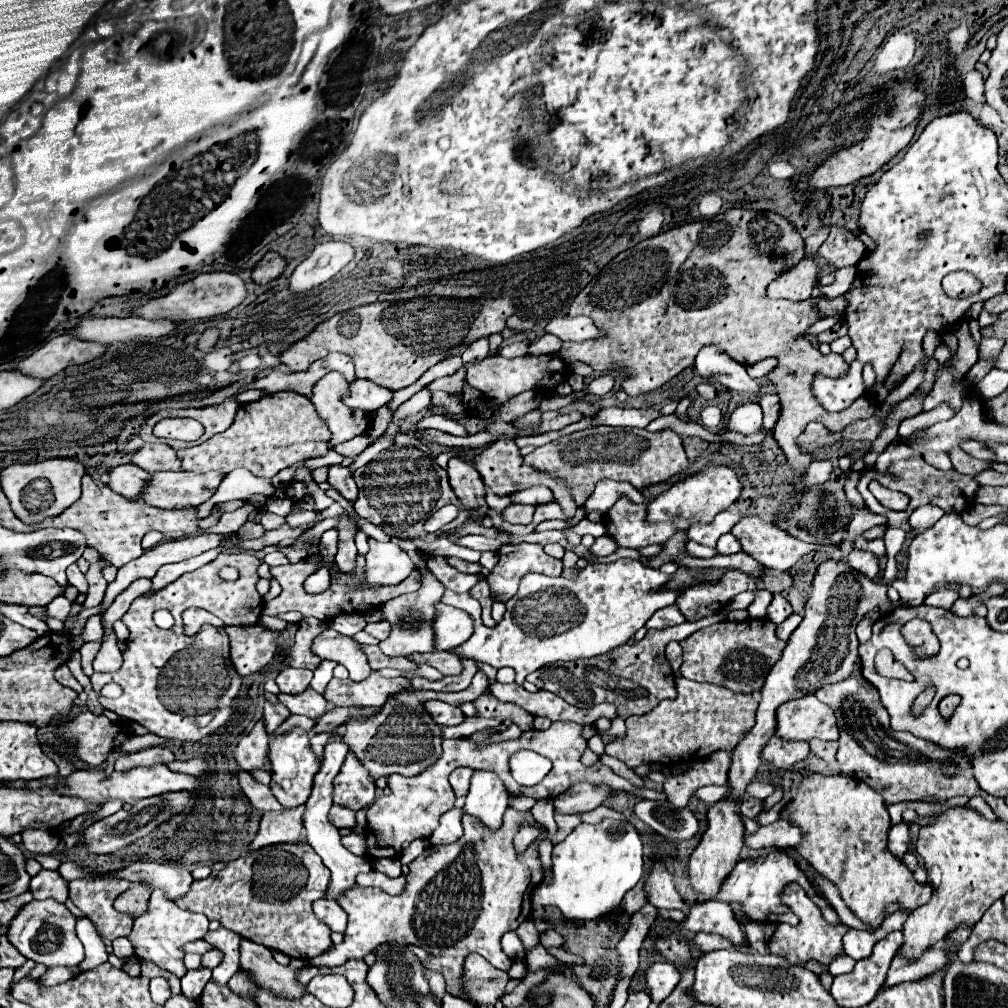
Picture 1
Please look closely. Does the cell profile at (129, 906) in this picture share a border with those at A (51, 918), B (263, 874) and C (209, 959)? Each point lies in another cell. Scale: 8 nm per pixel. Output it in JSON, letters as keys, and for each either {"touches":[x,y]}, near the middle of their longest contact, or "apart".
{"A":"apart","B":"apart","C":"apart"}

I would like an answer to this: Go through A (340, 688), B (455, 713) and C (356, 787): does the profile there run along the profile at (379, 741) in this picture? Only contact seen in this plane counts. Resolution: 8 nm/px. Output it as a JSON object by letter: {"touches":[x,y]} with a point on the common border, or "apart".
{"A":{"touches":[396,696]},"B":{"touches":[429,715]},"C":{"touches":[363,765]}}

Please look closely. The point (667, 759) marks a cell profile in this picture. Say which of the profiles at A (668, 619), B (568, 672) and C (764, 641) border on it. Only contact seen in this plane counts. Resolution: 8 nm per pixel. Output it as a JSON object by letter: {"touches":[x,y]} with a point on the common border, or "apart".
{"A":"apart","B":{"touches":[658,704]},"C":{"touches":[717,685]}}

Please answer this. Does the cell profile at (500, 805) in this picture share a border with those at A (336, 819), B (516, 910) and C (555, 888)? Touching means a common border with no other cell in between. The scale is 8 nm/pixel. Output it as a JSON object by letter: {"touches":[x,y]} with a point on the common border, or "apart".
{"A":"apart","B":{"touches":[483,825]},"C":"apart"}

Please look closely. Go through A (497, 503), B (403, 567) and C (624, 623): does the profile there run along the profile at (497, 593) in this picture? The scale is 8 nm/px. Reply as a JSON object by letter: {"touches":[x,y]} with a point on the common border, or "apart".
{"A":"apart","B":"apart","C":{"touches":[525,575]}}

